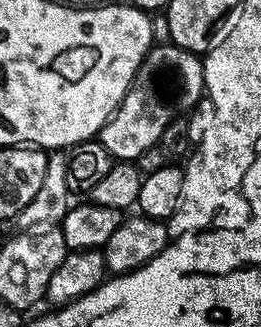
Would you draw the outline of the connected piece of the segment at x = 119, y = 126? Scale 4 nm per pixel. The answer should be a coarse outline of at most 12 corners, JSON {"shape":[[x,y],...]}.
{"shape":[[152,46],[100,129],[112,160],[139,161],[204,95],[203,61]]}

